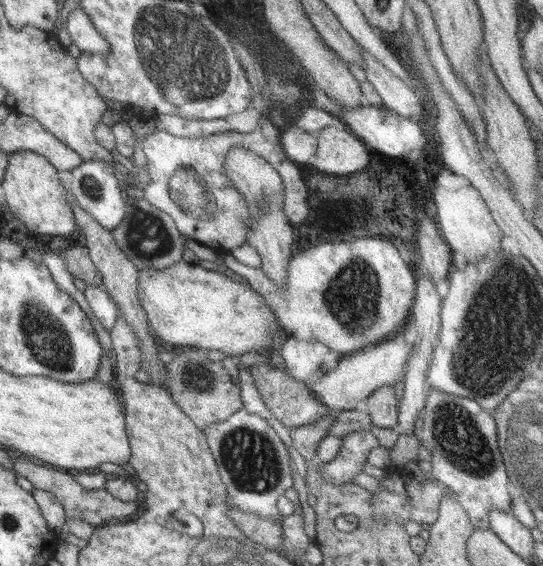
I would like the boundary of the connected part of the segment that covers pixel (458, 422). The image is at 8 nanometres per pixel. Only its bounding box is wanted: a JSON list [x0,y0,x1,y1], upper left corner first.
[422,387,512,530]

